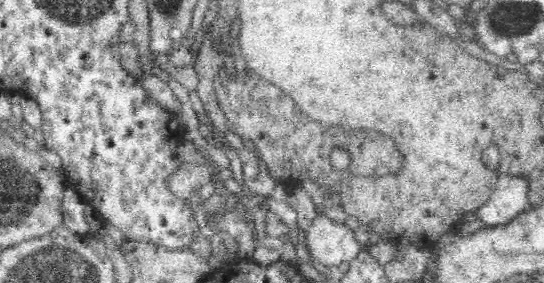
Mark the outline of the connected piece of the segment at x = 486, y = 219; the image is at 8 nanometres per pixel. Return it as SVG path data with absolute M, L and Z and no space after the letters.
M499 176L492 188L490 199L472 212L472 218L481 220L481 227L496 227L509 224L527 206L527 181Z

